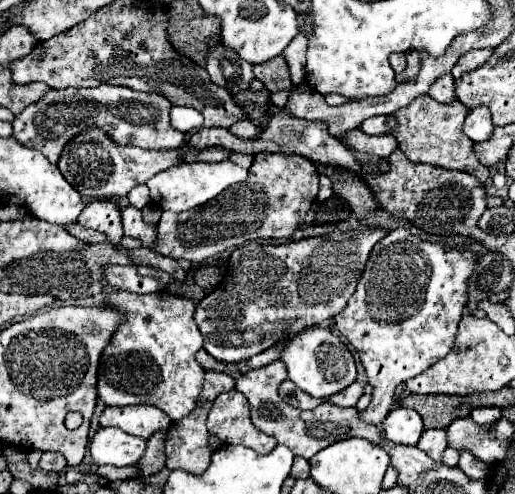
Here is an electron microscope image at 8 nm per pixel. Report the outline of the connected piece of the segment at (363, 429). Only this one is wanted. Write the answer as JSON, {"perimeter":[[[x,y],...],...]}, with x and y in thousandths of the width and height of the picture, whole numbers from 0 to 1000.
{"perimeter":[[[532,729],[509,745],[482,749],[458,769],[458,789],[466,789],[485,818],[485,846],[489,858],[540,891],[540,899],[559,903],[575,923],[606,927],[617,911],[629,911],[633,903],[660,895],[668,887],[711,887],[722,899],[738,899],[738,862],[715,862],[711,854],[695,854],[695,830],[691,826],[660,826],[645,814],[629,814],[614,830],[579,830],[555,818],[540,802],[540,781],[555,769],[555,745],[544,729]]]}

